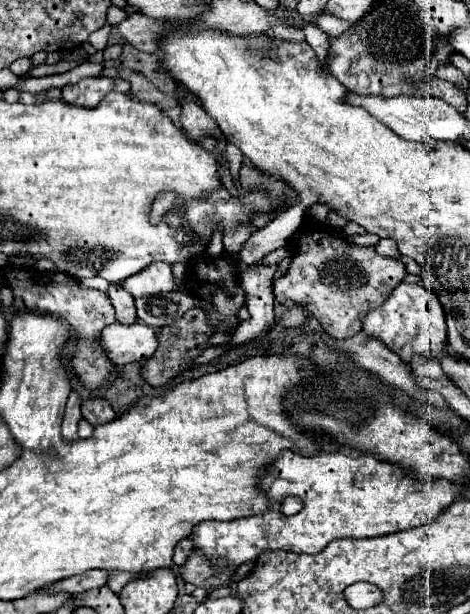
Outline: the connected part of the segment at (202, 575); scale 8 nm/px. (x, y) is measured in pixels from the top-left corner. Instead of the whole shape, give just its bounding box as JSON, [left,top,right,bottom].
[182,552,234,588]

